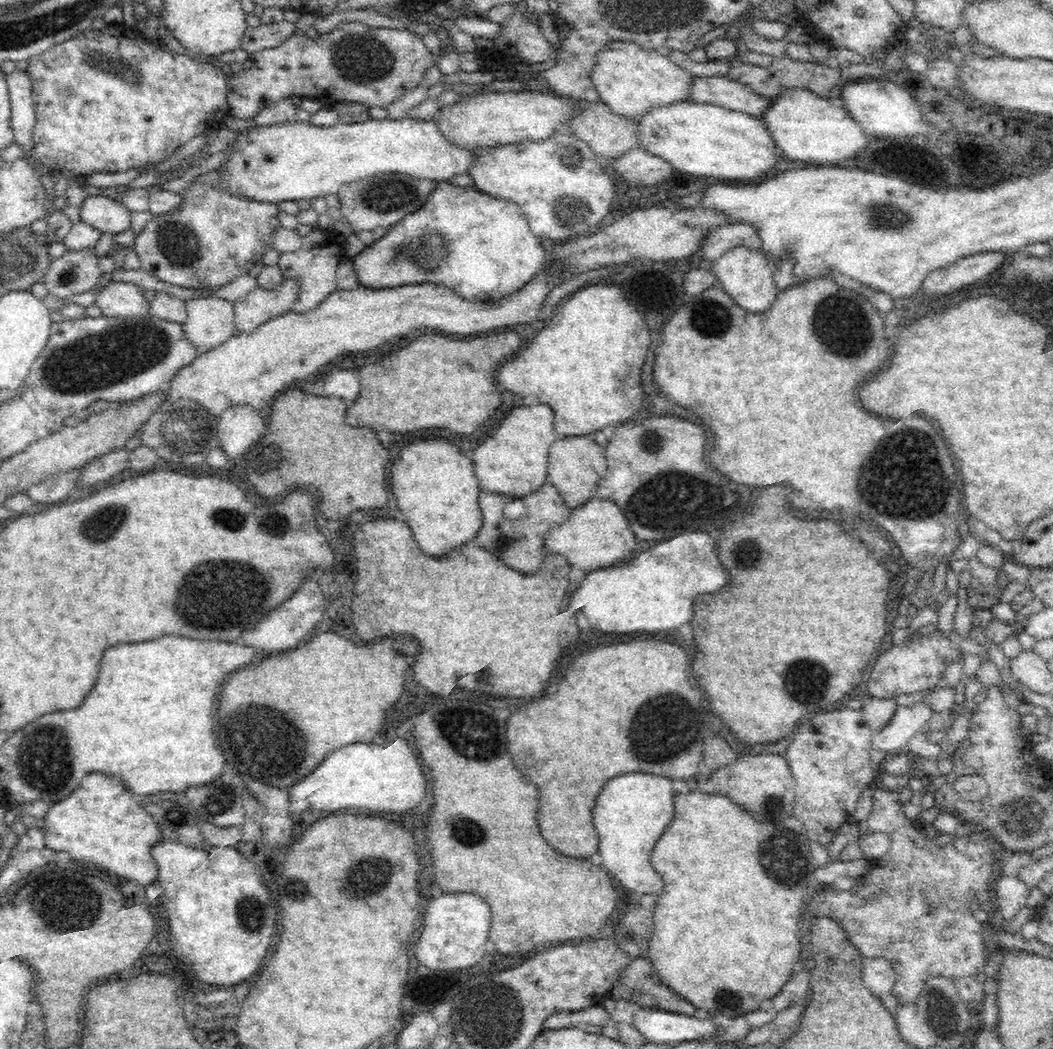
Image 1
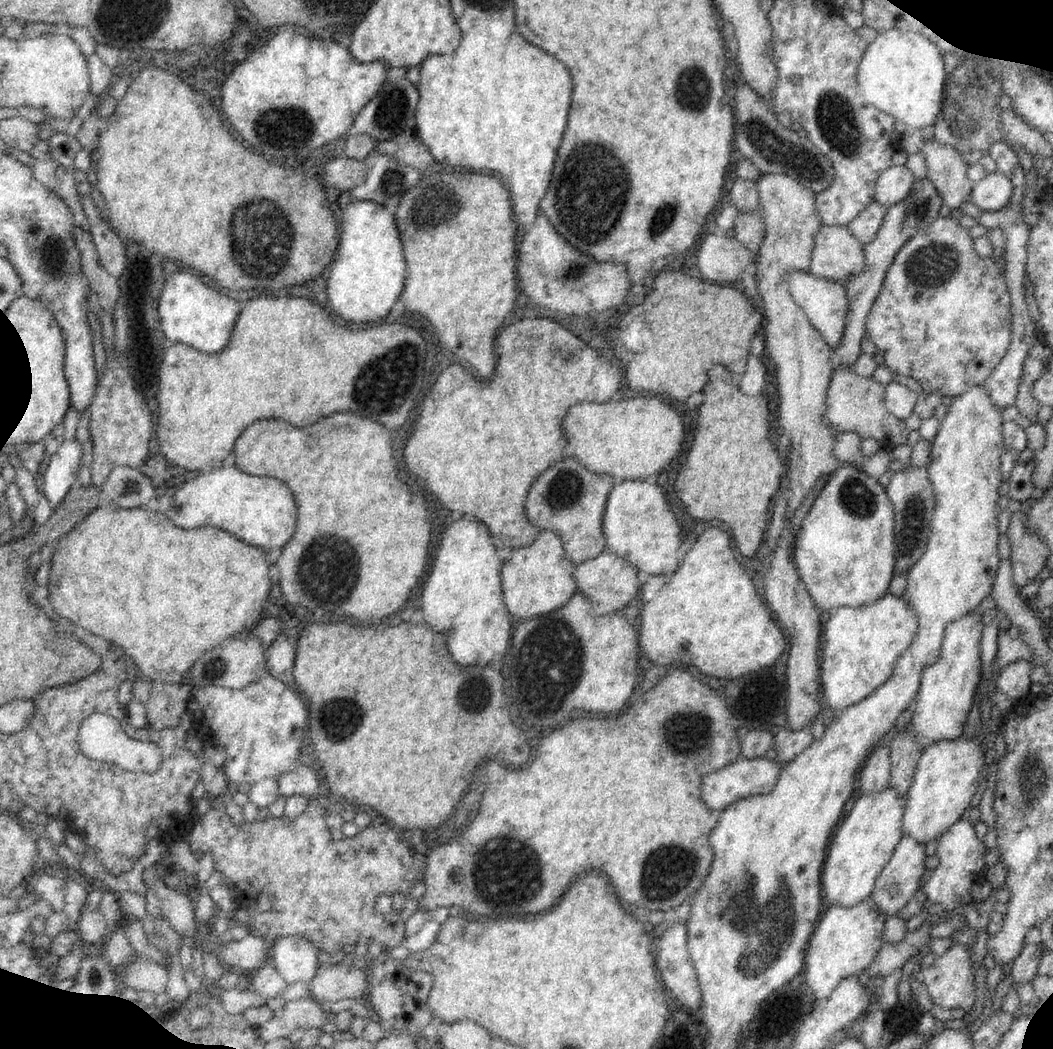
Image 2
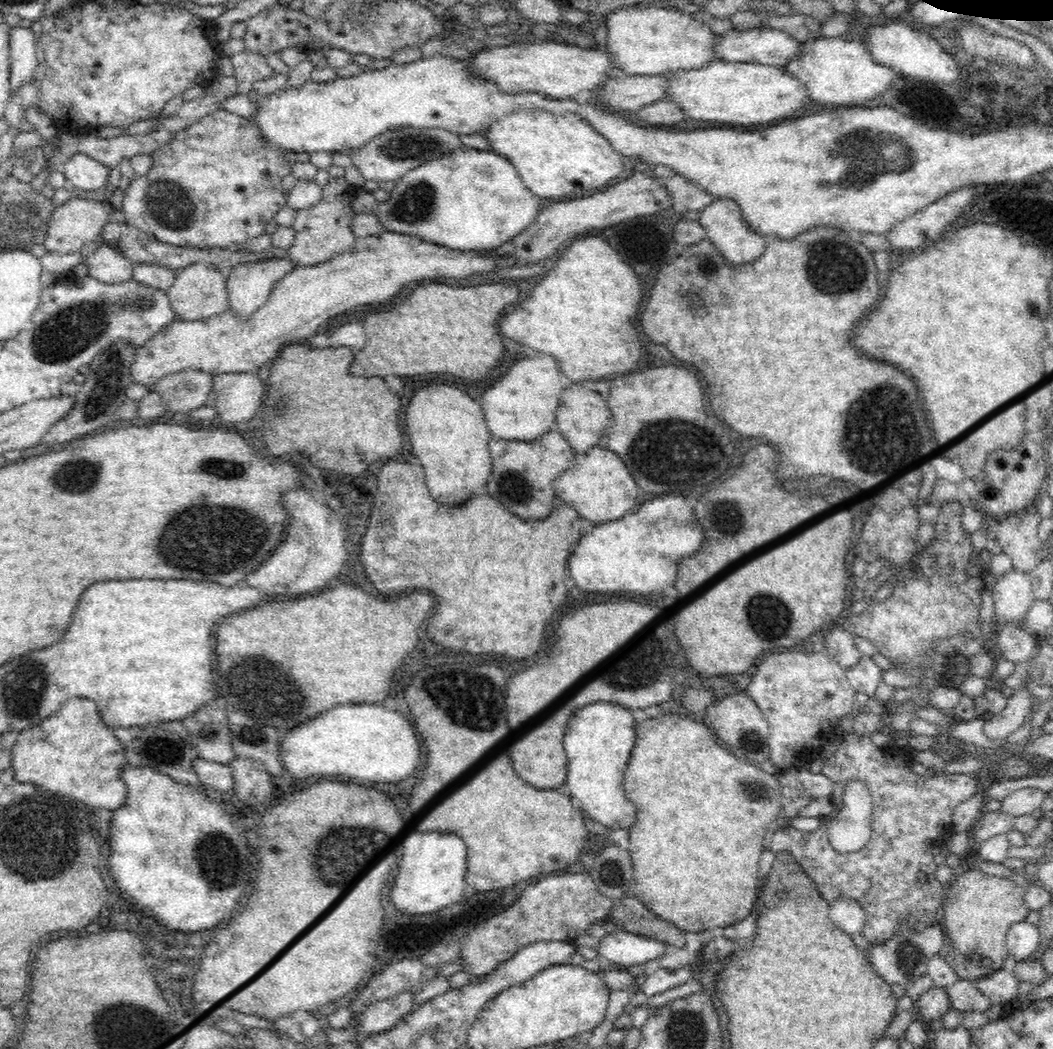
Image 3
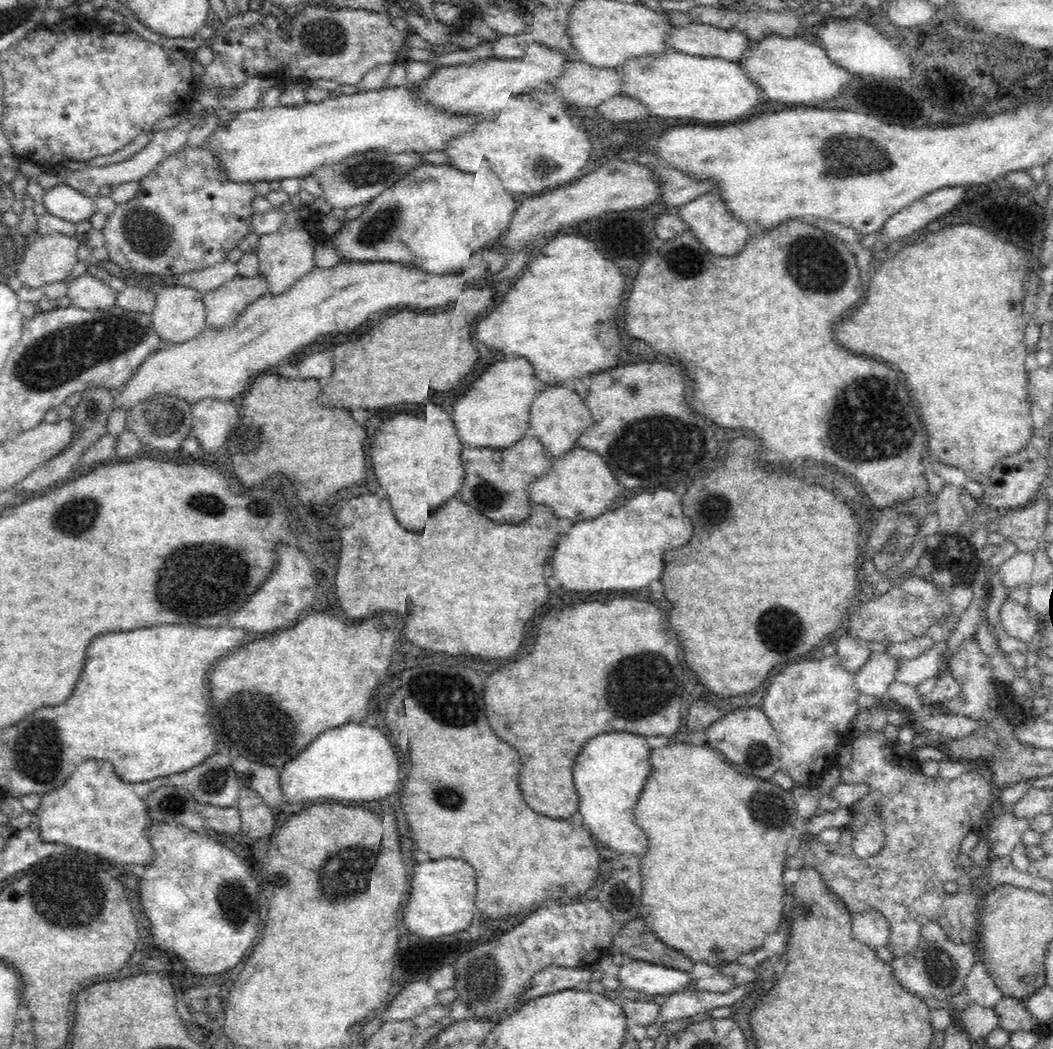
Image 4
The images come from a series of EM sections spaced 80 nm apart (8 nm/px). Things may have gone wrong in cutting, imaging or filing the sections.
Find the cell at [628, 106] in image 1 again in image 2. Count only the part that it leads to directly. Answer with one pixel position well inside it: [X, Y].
[946, 777]

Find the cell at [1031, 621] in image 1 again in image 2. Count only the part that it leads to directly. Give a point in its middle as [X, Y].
[295, 959]

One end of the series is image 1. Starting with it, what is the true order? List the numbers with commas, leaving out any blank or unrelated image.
1, 4, 3, 2

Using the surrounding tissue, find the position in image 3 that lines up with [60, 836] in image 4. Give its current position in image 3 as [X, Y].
[37, 778]

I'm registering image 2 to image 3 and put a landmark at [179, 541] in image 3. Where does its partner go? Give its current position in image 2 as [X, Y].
[595, 170]

